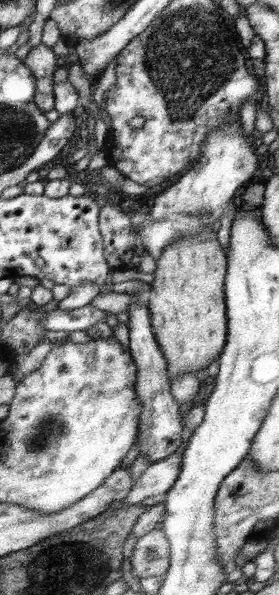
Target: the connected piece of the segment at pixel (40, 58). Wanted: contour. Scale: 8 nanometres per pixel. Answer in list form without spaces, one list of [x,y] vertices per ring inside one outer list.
[[[41,43],[32,48],[24,63],[36,76],[36,105],[41,110],[53,110],[56,108],[55,73],[61,66],[61,59],[51,47]]]

